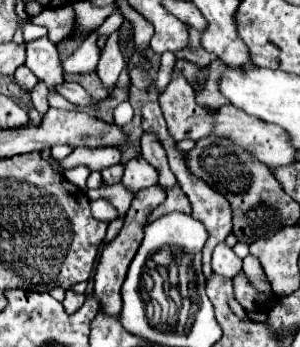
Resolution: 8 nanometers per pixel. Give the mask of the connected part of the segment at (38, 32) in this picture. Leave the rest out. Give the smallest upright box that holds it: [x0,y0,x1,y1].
[23,22,47,42]

